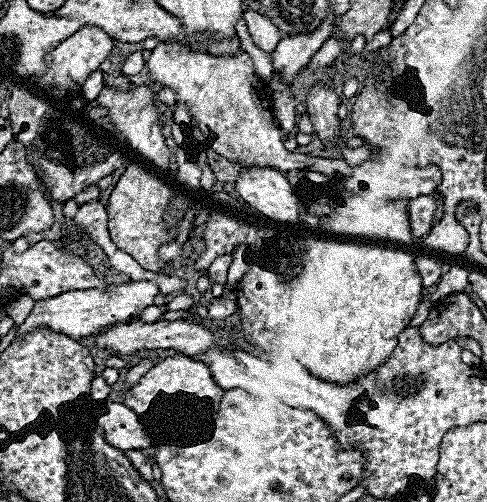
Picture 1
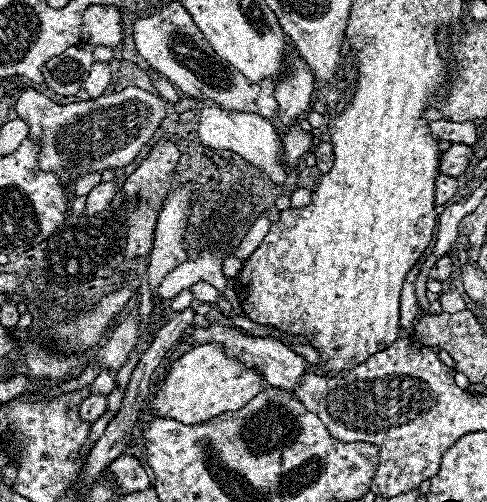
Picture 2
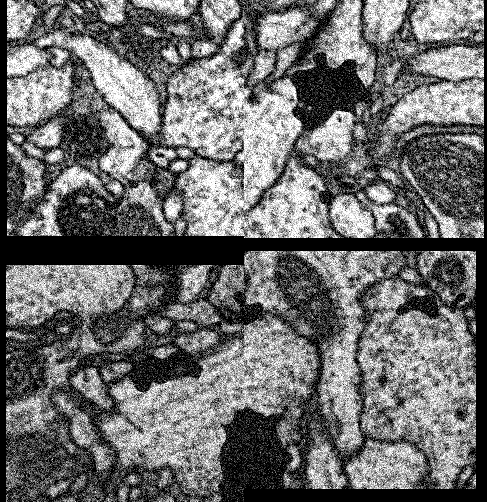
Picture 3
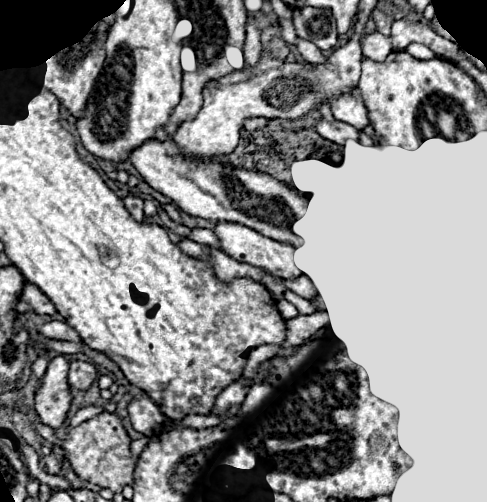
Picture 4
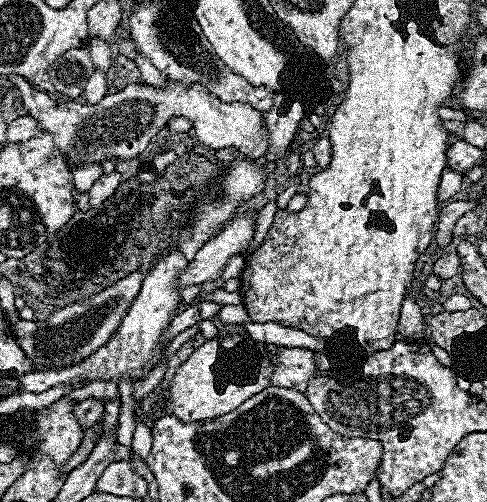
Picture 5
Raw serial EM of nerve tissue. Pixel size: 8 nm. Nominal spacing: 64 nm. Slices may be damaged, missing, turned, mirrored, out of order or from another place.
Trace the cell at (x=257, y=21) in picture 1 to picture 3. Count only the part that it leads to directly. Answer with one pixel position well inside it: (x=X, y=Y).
(x=265, y=61)

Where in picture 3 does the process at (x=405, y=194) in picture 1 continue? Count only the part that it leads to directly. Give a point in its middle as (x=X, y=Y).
(x=88, y=381)

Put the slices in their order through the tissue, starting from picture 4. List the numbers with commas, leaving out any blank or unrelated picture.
4, 5, 2, 3, 1

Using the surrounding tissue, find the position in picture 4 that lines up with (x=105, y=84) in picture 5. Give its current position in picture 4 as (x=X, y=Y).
(x=295, y=50)

